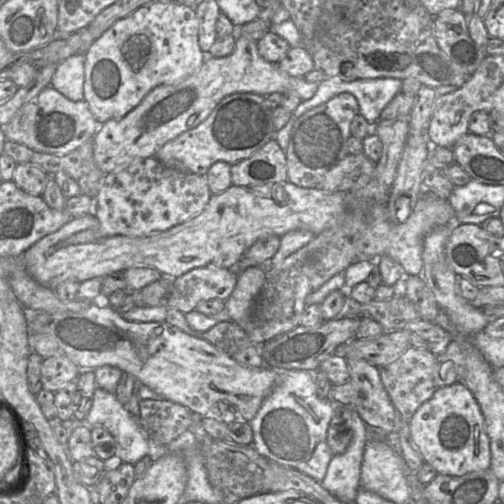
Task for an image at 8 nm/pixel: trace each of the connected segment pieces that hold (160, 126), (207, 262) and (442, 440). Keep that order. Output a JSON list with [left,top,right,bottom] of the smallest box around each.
[[92,35,320,174],[21,180,348,290],[409,381,490,476]]

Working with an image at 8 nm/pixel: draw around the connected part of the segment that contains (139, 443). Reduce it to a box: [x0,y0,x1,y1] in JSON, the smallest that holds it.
[84,387,152,465]

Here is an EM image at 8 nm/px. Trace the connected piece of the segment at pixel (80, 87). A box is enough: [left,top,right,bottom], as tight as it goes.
[51,54,85,101]

